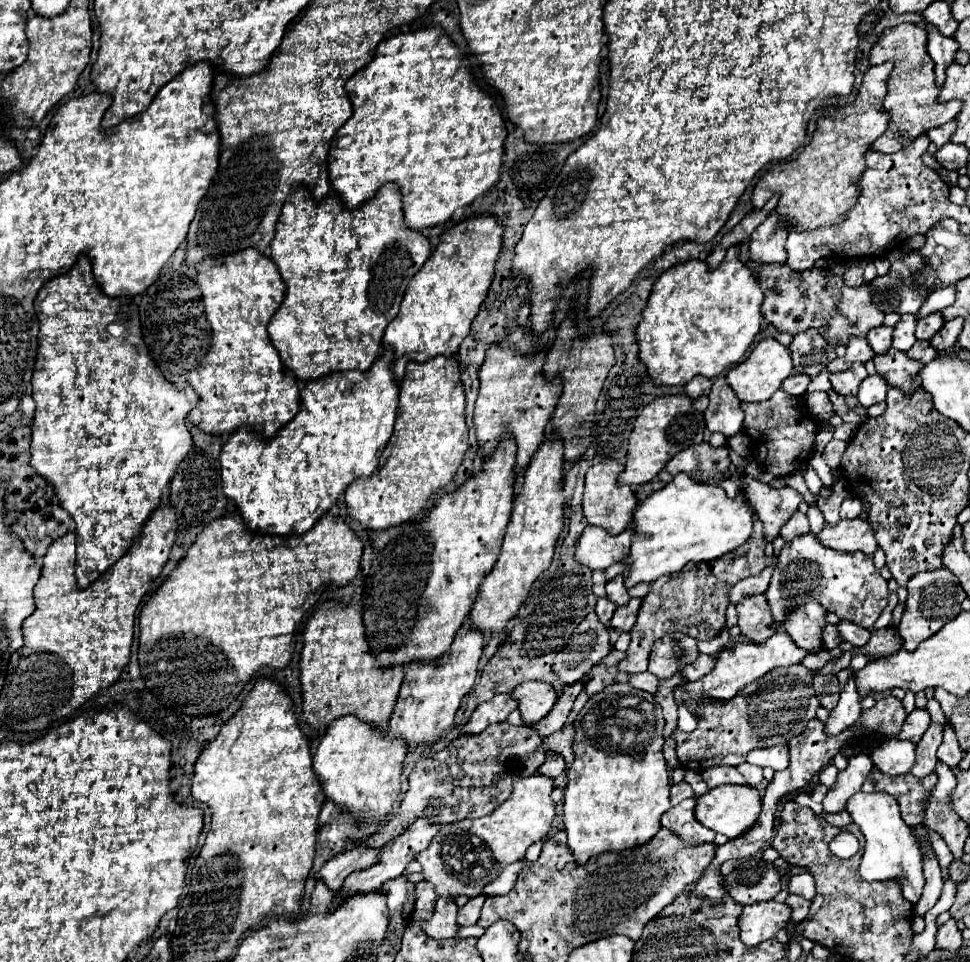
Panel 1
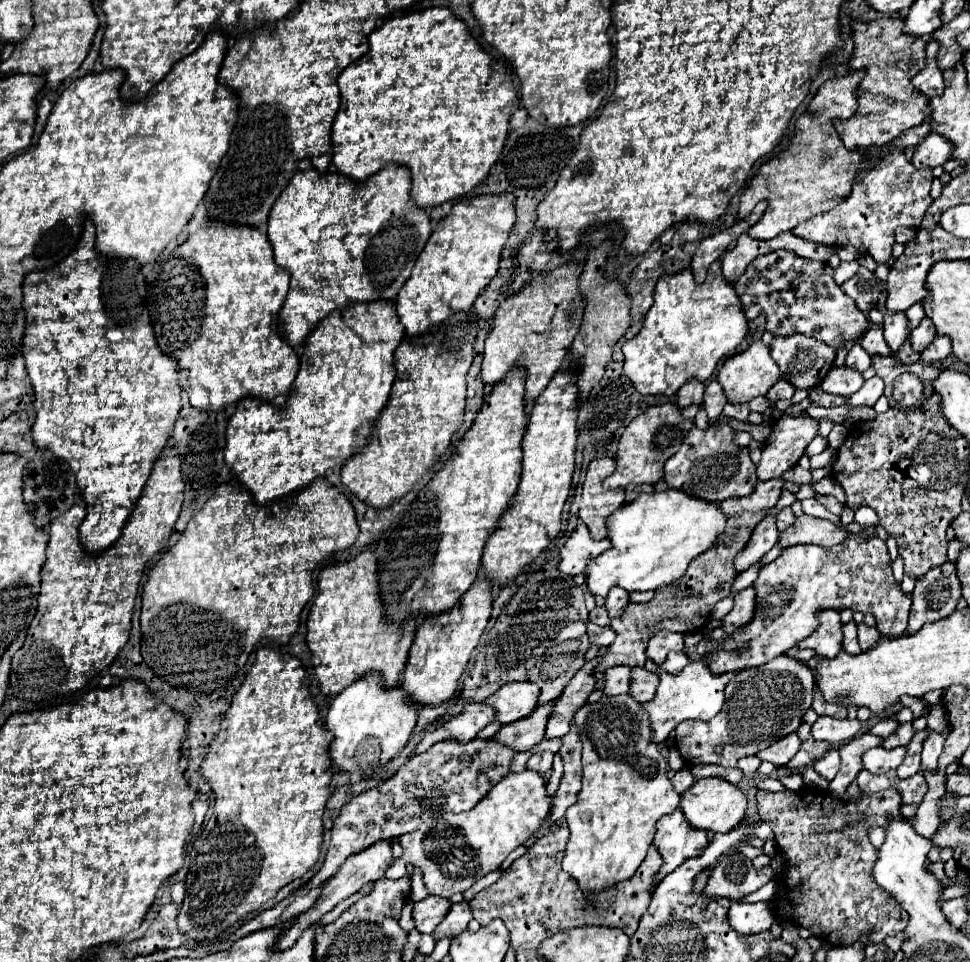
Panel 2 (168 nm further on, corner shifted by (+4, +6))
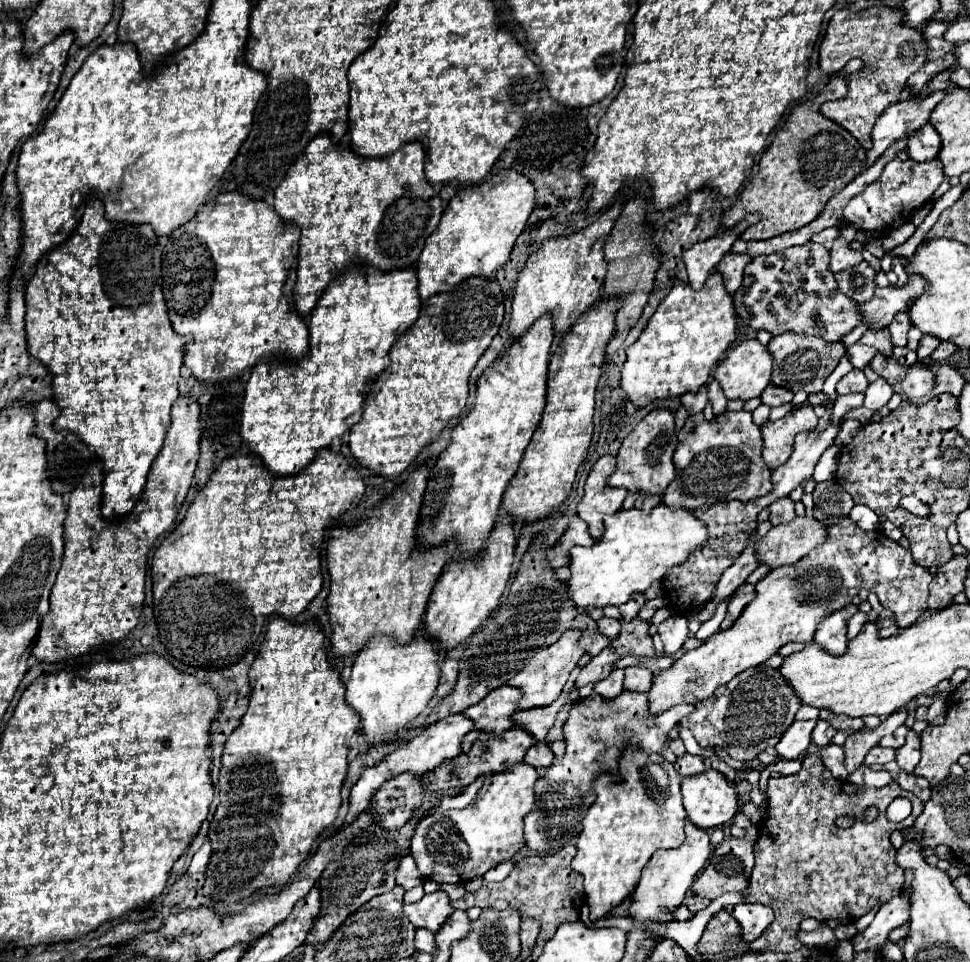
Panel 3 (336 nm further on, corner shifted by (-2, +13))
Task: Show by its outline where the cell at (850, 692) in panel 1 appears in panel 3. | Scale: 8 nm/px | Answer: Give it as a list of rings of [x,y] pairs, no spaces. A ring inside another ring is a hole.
[[[817,719],[817,725],[813,729],[813,743],[819,745],[819,747],[825,747],[831,743],[833,735],[837,733],[835,727],[829,725],[829,721],[823,721],[823,719]]]

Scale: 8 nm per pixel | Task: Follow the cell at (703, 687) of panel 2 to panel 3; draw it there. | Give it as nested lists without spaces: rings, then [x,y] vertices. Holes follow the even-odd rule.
[[[623,691],[619,697],[605,703],[597,693],[591,693],[587,699],[573,703],[569,719],[563,725],[567,753],[547,769],[545,779],[549,785],[541,785],[541,779],[535,785],[535,809],[525,817],[525,841],[527,847],[535,853],[555,853],[557,849],[571,843],[579,831],[587,807],[593,803],[595,793],[591,791],[591,781],[599,775],[601,769],[617,769],[617,755],[629,743],[639,743],[647,753],[661,753],[669,731],[679,725],[683,717],[693,711],[693,703],[683,703],[667,709],[661,715],[649,711],[647,693]]]

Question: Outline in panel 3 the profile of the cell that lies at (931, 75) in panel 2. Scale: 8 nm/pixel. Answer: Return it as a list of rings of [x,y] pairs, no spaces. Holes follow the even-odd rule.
[[[933,91],[927,97],[911,97],[909,101],[889,105],[873,127],[873,149],[867,151],[867,165],[873,165],[895,139],[921,129],[941,97],[945,97],[945,91]]]

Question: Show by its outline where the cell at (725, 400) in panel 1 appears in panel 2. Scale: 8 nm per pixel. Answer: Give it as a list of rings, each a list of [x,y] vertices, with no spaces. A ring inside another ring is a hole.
[[[717,380],[709,382],[707,388],[705,388],[705,402],[703,402],[703,406],[705,406],[705,412],[707,412],[711,422],[715,422],[721,416],[725,404],[727,404],[727,398],[725,398],[719,382]]]

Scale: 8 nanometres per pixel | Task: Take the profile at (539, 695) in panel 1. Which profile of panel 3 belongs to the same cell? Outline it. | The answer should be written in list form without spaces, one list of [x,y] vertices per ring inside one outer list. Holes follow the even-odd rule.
[[[501,685],[463,713],[475,721],[475,729],[503,733],[513,727],[513,713],[517,711],[517,701],[521,701],[521,689]]]

